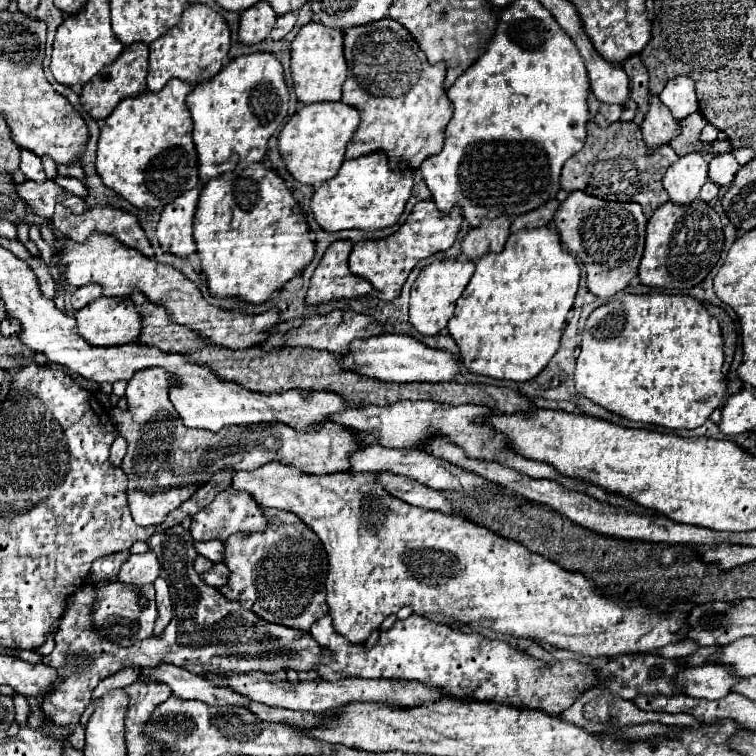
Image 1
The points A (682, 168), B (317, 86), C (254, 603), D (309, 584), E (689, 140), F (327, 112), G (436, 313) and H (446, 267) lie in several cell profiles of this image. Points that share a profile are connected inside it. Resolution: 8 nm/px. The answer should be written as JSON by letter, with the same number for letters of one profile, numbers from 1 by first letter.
{"A":1,"B":2,"C":3,"D":3,"E":4,"F":5,"G":6,"H":6}

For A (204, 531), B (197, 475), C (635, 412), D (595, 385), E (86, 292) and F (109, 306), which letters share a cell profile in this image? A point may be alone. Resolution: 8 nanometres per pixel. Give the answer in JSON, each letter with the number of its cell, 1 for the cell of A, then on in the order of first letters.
{"A":1,"B":2,"C":3,"D":3,"E":4,"F":5}

